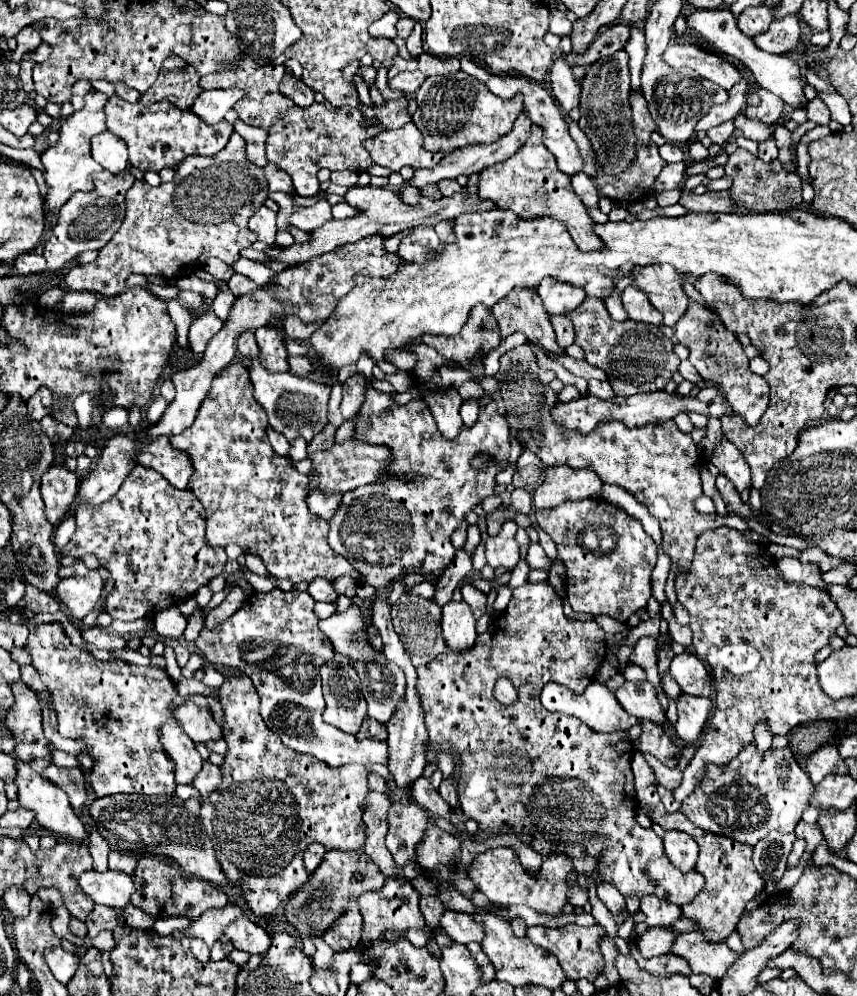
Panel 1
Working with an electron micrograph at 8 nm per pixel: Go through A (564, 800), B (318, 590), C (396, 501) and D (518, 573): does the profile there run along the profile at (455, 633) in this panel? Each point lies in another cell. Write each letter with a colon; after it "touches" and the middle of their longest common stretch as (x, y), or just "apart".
A: touches (464, 649)
B: apart
C: apart
D: apart

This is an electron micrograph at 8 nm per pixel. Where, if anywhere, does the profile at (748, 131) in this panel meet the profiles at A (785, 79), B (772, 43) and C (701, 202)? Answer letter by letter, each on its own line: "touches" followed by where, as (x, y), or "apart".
A: apart
B: apart
C: apart

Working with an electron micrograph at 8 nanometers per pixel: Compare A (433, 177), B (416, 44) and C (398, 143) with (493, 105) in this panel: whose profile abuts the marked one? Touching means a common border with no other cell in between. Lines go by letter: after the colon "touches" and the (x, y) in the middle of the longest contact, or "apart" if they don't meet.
A: touches (490, 142)
B: apart
C: touches (422, 140)

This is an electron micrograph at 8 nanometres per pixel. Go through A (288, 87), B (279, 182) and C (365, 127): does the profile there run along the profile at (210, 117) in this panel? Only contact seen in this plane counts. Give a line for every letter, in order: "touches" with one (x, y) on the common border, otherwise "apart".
A: apart
B: apart
C: touches (229, 88)

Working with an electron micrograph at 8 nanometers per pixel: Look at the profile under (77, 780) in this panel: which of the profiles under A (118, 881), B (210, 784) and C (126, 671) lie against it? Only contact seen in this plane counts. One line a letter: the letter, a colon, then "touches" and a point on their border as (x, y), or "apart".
A: apart
B: apart
C: touches (88, 785)

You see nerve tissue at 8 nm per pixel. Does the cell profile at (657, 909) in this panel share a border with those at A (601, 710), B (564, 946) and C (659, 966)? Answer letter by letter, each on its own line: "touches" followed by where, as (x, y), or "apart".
A: apart
B: apart
C: apart

